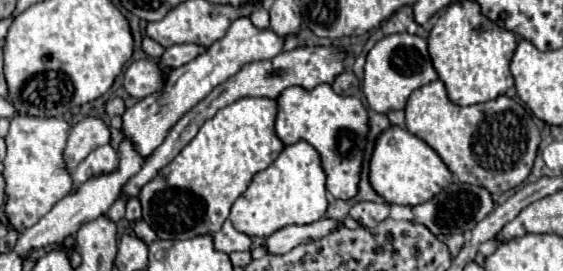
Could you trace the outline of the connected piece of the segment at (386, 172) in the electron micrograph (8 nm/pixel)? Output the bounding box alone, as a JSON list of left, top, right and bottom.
[370,126,454,206]

